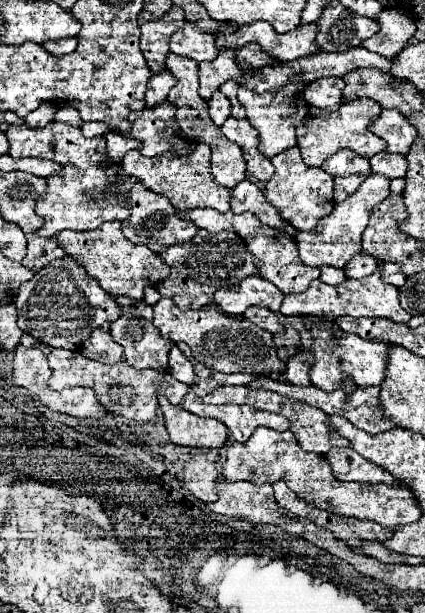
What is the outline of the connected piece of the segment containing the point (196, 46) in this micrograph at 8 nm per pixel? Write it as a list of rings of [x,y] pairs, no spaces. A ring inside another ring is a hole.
[[[185,21],[183,29],[171,37],[169,47],[171,47],[171,53],[195,59],[197,63],[213,61],[219,53],[219,49],[215,47],[215,37],[199,31],[189,21]]]

